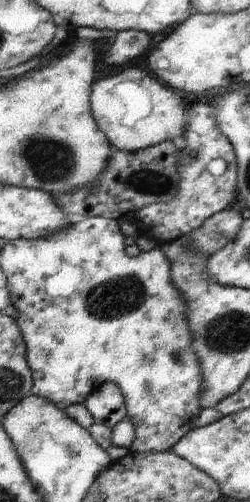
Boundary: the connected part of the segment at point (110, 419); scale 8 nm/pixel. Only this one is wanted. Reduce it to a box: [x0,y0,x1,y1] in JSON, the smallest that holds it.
[84,383,127,427]

